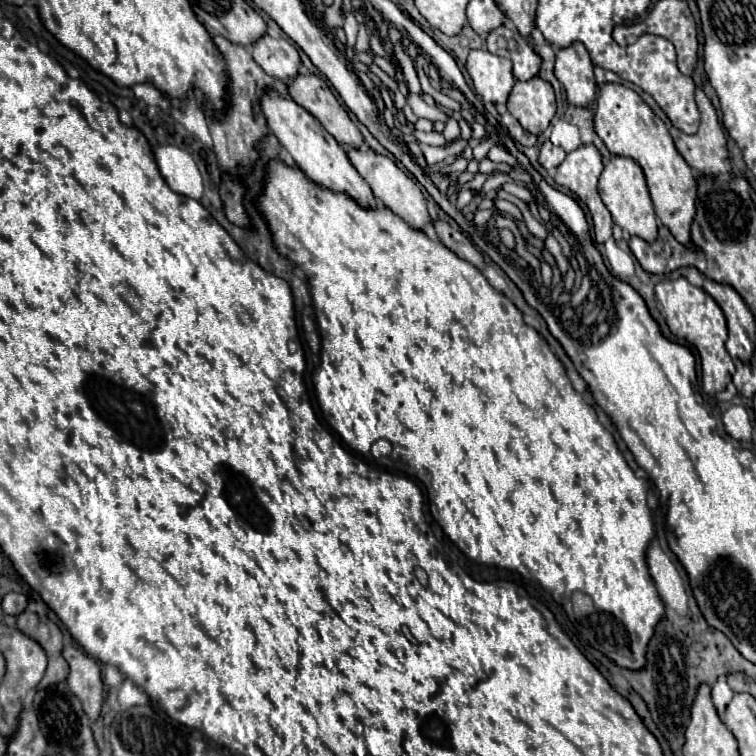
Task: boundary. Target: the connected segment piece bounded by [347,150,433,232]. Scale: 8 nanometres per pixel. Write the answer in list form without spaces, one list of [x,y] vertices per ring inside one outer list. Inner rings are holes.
[[[349,150],[349,160],[355,166],[355,170],[361,174],[361,178],[371,186],[375,198],[387,206],[389,210],[393,210],[399,218],[403,218],[411,228],[425,232],[425,228],[429,224],[433,224],[433,218],[427,212],[427,204],[425,198],[421,194],[421,190],[417,188],[417,184],[403,172],[397,168],[397,164],[385,156],[379,156],[373,150]]]

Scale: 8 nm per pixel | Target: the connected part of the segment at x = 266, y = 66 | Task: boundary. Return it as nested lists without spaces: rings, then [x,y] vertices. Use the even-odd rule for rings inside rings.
[[[265,34],[259,42],[253,44],[253,60],[269,74],[279,80],[291,82],[299,74],[299,52],[297,48],[283,40],[283,38],[271,38]]]

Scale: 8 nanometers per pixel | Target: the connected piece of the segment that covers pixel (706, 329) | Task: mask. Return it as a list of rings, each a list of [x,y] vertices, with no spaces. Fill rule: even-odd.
[[[685,278],[677,280],[661,280],[655,286],[655,296],[663,306],[665,312],[665,322],[671,330],[673,336],[687,340],[693,344],[701,356],[701,366],[703,366],[703,392],[713,396],[731,382],[733,376],[733,360],[725,350],[725,340],[727,340],[727,324],[721,308],[717,302],[705,294],[701,288],[689,284]]]

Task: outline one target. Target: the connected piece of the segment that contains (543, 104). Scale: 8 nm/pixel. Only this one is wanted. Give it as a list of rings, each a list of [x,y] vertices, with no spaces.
[[[539,76],[527,82],[515,82],[507,108],[519,120],[523,130],[537,136],[549,126],[555,116],[553,86]]]

